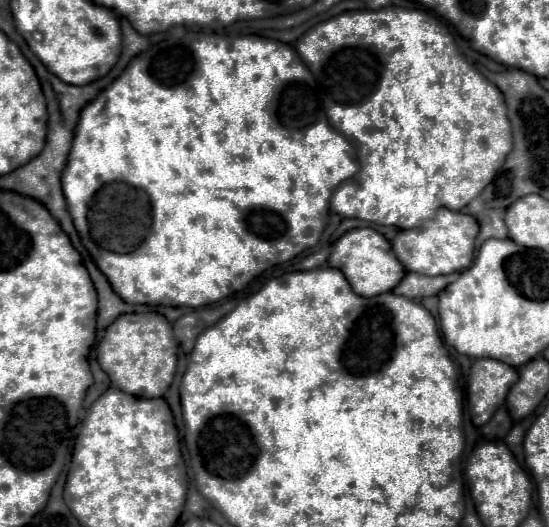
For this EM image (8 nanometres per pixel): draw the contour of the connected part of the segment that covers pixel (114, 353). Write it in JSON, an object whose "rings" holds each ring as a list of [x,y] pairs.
{"rings":[[[158,312],[118,316],[106,328],[96,352],[100,368],[110,376],[112,386],[128,394],[140,398],[160,398],[174,380],[178,342],[174,340],[172,324]]]}

